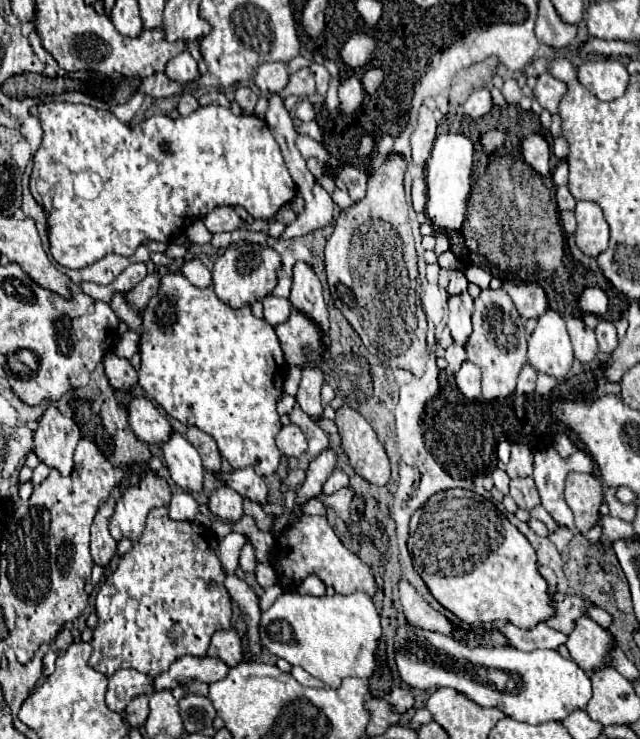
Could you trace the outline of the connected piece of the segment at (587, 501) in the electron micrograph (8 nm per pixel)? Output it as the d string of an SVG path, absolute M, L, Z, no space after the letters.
M571 472L565 484L565 502L573 510L579 532L587 534L599 518L599 506L603 502L601 482L591 474Z

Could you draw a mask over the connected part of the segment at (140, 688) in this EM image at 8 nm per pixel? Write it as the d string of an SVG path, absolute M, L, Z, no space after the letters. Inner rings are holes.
M117 670L109 678L107 706L115 712L123 712L125 706L139 694L153 694L153 678L137 670Z

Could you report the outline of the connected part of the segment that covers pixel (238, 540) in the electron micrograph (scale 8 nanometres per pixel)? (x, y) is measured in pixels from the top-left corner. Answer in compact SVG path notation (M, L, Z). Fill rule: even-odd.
M237 532L227 534L219 542L217 556L219 556L219 560L223 564L223 570L227 574L235 574L237 564L239 564L239 552L241 552L241 548L243 548L243 534L237 534Z

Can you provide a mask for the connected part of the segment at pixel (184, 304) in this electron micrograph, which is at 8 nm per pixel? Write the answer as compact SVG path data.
M167 272L163 278L161 278L161 286L157 290L157 294L149 300L145 312L143 312L143 332L141 332L141 344L139 344L139 354L141 354L141 368L139 368L139 386L145 390L145 394L149 398L153 398L169 416L177 418L181 424L185 426L197 426L199 430L211 434L219 446L219 452L221 456L237 470L237 468L247 468L251 466L259 476L265 476L265 478L271 478L277 468L279 468L279 462L281 462L281 452L277 450L275 446L275 436L279 434L281 430L281 420L279 420L279 414L275 410L277 406L277 398L283 394L283 380L287 378L287 362L285 362L285 356L283 356L283 350L281 350L281 344L279 344L279 338L275 336L275 328L271 324L267 324L265 318L255 318L251 314L251 308L249 306L241 306L241 308L231 308L227 306L225 302L221 302L215 294L215 290L209 286L209 288L197 288L193 286L183 274L179 272Z

